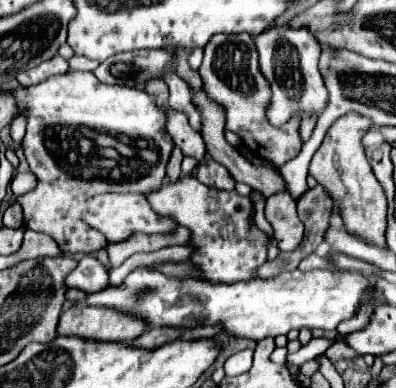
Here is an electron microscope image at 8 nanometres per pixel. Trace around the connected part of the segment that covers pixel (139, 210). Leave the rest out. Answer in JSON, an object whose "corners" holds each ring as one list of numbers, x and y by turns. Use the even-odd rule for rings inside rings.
{"corners":[[99,194,89,198,89,202,85,202,83,206,83,220,101,230,105,234,105,238,109,242,119,242,129,238,131,232,147,232,147,234,155,234,155,232,169,232,175,228,175,222,169,218,161,218,157,216,149,204,149,200,145,198,145,194]]}

